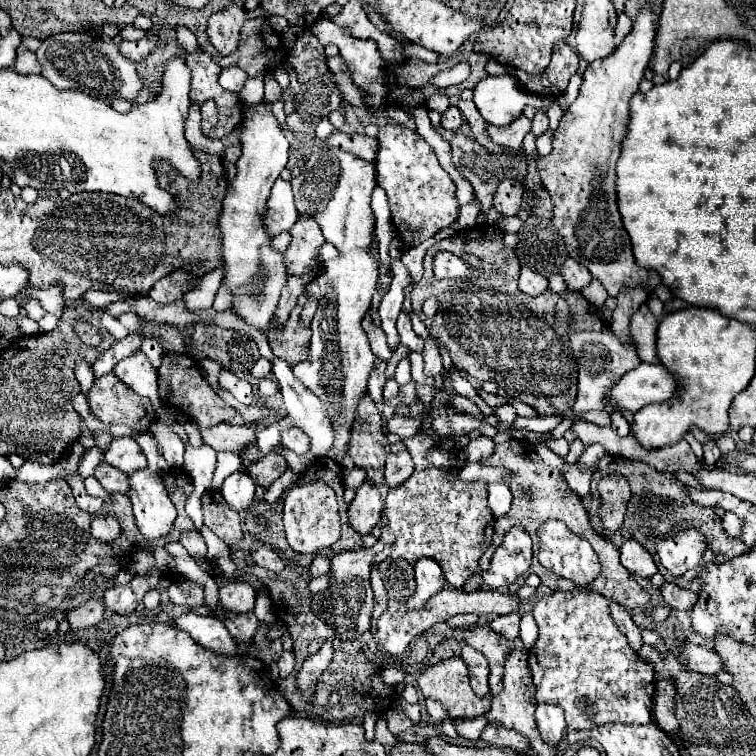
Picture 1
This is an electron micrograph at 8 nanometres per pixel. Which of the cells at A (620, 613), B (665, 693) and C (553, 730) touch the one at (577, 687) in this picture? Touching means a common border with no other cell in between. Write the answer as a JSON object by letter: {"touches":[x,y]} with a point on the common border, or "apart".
{"A":{"touches":[619,629]},"B":{"touches":[652,700]},"C":{"touches":[557,705]}}

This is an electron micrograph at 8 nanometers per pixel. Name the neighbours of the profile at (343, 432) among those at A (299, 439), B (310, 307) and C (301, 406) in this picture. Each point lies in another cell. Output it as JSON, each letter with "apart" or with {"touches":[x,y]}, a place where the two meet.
{"A":"apart","B":{"touches":[314,313]},"C":{"touches":[322,404]}}

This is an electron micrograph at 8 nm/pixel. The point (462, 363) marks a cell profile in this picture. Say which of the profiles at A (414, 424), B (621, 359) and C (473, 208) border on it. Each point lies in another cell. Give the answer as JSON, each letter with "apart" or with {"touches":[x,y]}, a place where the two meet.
{"A":"apart","B":{"touches":[577,371]},"C":{"touches":[468,227]}}

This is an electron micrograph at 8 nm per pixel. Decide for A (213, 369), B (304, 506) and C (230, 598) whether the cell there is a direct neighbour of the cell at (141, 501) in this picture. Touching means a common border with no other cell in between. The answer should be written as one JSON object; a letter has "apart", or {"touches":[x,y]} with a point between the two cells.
{"A":"apart","B":"apart","C":"apart"}

